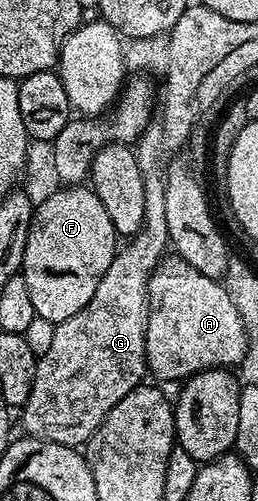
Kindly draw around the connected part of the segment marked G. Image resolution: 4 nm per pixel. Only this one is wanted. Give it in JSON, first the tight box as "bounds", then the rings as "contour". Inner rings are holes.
{"bounds":[21,123,169,447],"contour":[[[159,123],[148,125],[139,140],[134,142],[137,167],[141,167],[143,186],[145,187],[145,215],[143,227],[126,242],[127,245],[116,252],[109,271],[101,275],[93,299],[69,319],[58,322],[55,326],[53,344],[45,355],[38,357],[37,371],[33,379],[33,391],[21,407],[23,413],[22,432],[28,437],[42,441],[52,441],[72,447],[82,446],[101,427],[105,415],[129,395],[129,391],[141,384],[148,376],[147,356],[145,355],[145,331],[147,330],[147,280],[169,249],[169,223],[165,223],[165,150],[163,148],[163,126]]]}

